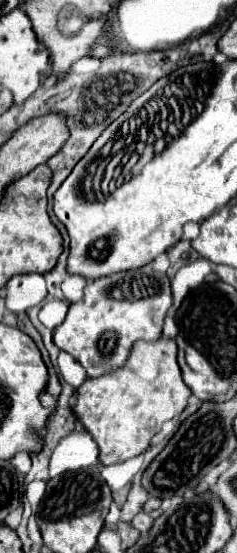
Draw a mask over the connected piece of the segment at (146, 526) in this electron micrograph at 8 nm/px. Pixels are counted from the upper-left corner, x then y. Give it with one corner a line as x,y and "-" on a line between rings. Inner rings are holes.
140,512
140,514
136,514
134,518
132,518
132,522
130,522
134,528
138,528
140,532
148,532
150,530
150,524
152,524
152,518
146,514
146,512

